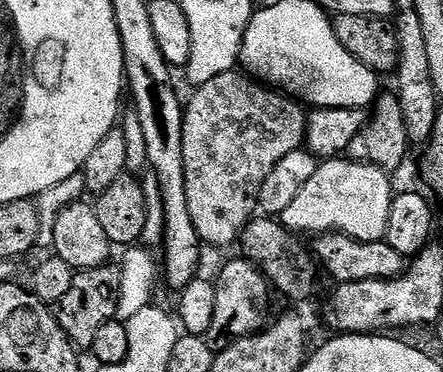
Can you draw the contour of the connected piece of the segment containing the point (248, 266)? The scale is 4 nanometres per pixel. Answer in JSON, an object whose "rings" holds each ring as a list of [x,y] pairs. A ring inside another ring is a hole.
{"rings":[[[231,259],[219,271],[219,279],[214,280],[217,305],[213,308],[213,325],[206,333],[207,344],[217,353],[226,351],[238,339],[258,335],[268,326],[271,315],[272,284],[266,275],[248,259]]]}

